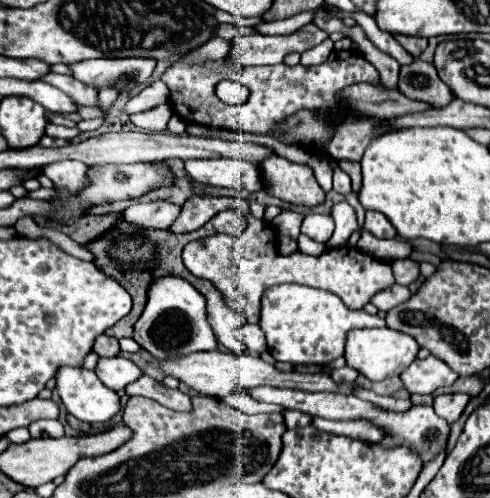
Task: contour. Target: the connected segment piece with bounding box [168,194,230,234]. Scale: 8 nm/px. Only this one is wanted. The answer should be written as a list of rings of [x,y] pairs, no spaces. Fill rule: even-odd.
[[[194,194],[184,206],[176,222],[168,228],[174,234],[180,232],[194,232],[200,226],[204,226],[212,216],[222,212],[224,208],[230,208],[230,198],[212,198],[212,196],[202,196]]]

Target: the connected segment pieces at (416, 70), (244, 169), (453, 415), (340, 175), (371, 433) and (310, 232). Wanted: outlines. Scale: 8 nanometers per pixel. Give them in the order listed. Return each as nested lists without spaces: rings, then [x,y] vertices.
[[[414,60],[412,64],[400,68],[398,92],[402,92],[406,98],[428,102],[434,108],[440,108],[452,102],[452,92],[438,78],[436,68],[422,60]]]
[[[192,158],[184,160],[186,174],[202,184],[240,188],[248,192],[262,190],[260,168],[242,158]]]
[[[442,394],[434,398],[434,410],[438,416],[446,418],[452,424],[460,418],[468,400],[470,400],[468,394]]]
[[[340,168],[334,170],[334,190],[336,190],[338,194],[342,194],[342,196],[346,196],[346,194],[352,192],[350,176],[348,176],[344,170],[340,170]]]
[[[314,418],[312,424],[324,432],[362,438],[366,442],[380,442],[382,438],[386,438],[384,428],[370,420],[338,420],[338,422],[334,422],[334,420],[326,420],[326,418]]]
[[[308,214],[302,222],[302,232],[316,242],[328,242],[334,232],[334,220],[328,214]]]

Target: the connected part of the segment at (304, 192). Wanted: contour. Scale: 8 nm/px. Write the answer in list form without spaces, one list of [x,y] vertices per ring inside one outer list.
[[[272,154],[272,158],[264,158],[258,166],[264,168],[264,176],[268,176],[266,194],[302,206],[324,202],[324,190],[318,186],[310,166],[290,162],[276,154]]]

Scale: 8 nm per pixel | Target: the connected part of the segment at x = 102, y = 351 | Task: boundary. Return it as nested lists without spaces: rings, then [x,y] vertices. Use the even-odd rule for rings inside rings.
[[[102,334],[102,336],[98,336],[96,342],[94,342],[94,352],[96,352],[100,358],[118,356],[118,354],[120,354],[118,340],[116,340],[116,338],[110,338],[110,336],[106,336],[106,334]]]

